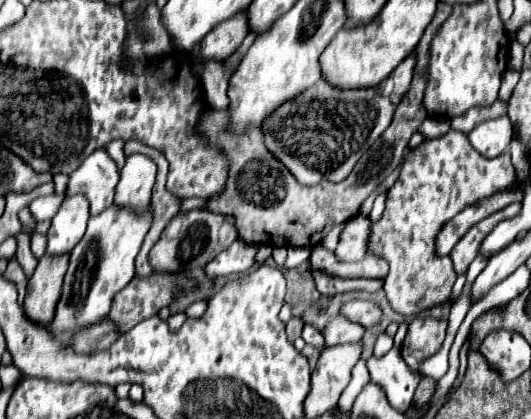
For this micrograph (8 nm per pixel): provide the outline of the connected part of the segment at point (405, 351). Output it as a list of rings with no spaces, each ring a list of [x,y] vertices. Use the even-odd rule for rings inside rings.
[[[416,317],[410,323],[406,339],[402,343],[402,359],[406,361],[410,371],[418,373],[418,365],[442,347],[442,341],[446,337],[446,327],[448,327],[446,321],[438,321],[432,317],[426,319]]]

